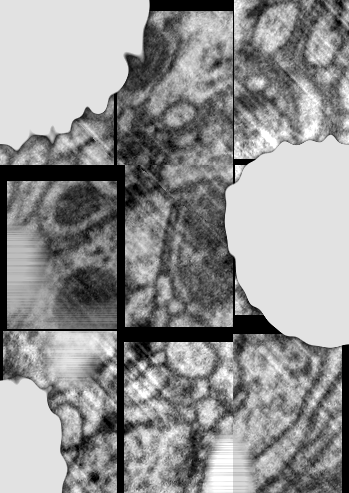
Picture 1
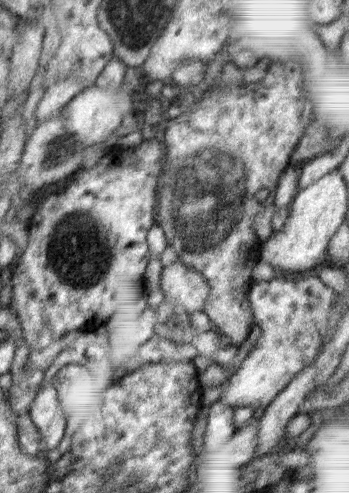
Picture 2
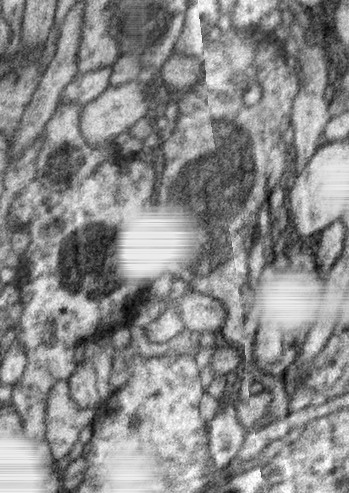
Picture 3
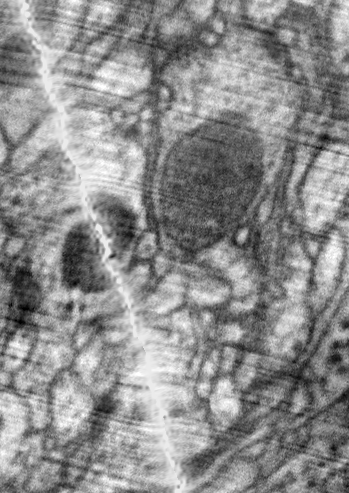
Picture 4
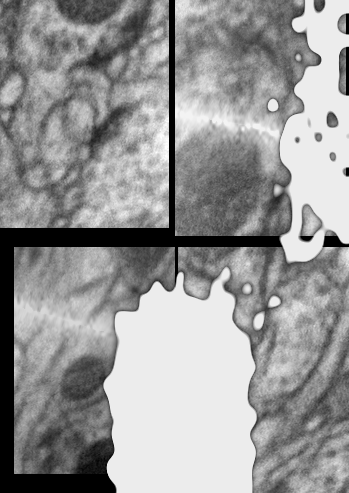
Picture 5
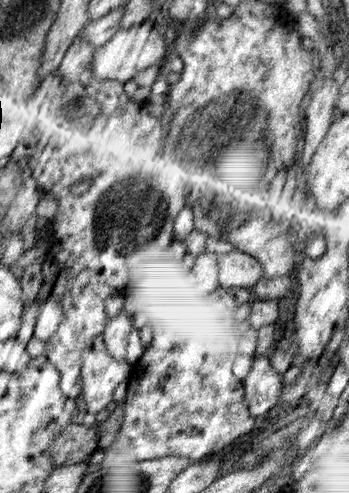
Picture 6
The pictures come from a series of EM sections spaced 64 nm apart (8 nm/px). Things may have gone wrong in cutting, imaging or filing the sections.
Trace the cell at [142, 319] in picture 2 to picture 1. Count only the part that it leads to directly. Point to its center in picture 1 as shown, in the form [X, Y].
[148, 386]

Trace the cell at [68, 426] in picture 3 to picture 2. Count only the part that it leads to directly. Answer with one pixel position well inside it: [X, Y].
[50, 420]

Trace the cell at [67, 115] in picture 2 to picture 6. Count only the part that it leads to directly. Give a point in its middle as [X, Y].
[133, 49]

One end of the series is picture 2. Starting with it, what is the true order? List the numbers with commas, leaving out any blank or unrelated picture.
2, 1, 5, 3, 6, 4

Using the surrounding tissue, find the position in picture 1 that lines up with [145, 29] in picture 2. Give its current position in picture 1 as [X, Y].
[143, 72]

